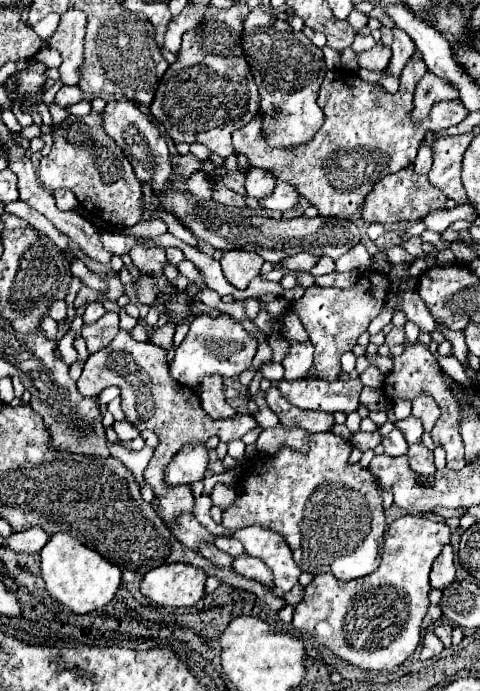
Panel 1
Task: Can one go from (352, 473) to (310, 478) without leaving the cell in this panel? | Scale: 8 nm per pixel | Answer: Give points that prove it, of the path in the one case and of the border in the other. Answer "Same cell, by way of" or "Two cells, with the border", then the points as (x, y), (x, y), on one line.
Same cell, by way of (331, 475)

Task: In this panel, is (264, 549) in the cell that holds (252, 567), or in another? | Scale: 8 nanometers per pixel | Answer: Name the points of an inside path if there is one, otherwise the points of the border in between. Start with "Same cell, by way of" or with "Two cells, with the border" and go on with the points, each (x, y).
Two cells, with the border (245, 553), (259, 558), (262, 562), (266, 563), (269, 571), (273, 572), (275, 589)

